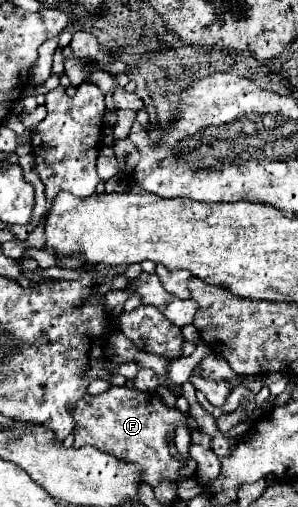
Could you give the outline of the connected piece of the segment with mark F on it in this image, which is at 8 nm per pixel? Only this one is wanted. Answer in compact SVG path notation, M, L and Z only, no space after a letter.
M111 385L101 395L89 395L77 403L75 407L75 447L93 445L103 453L109 453L121 461L135 463L141 467L143 483L157 487L161 481L181 481L179 469L187 465L185 459L175 459L169 453L169 433L181 425L189 425L189 413L179 411L177 407L165 405L159 397L147 397L147 393L129 389L129 387L115 387Z

